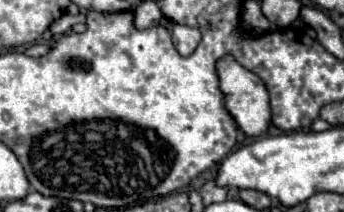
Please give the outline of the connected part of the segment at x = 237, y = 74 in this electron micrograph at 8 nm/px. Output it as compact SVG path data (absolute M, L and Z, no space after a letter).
M233 56L221 58L217 62L217 72L219 72L219 80L221 80L221 90L227 94L225 106L231 112L231 116L237 120L243 134L257 138L263 132L267 132L267 128L271 124L271 106L269 106L269 92L267 92L263 80L259 76L255 76L253 72L245 70L241 64L237 64L233 60Z

